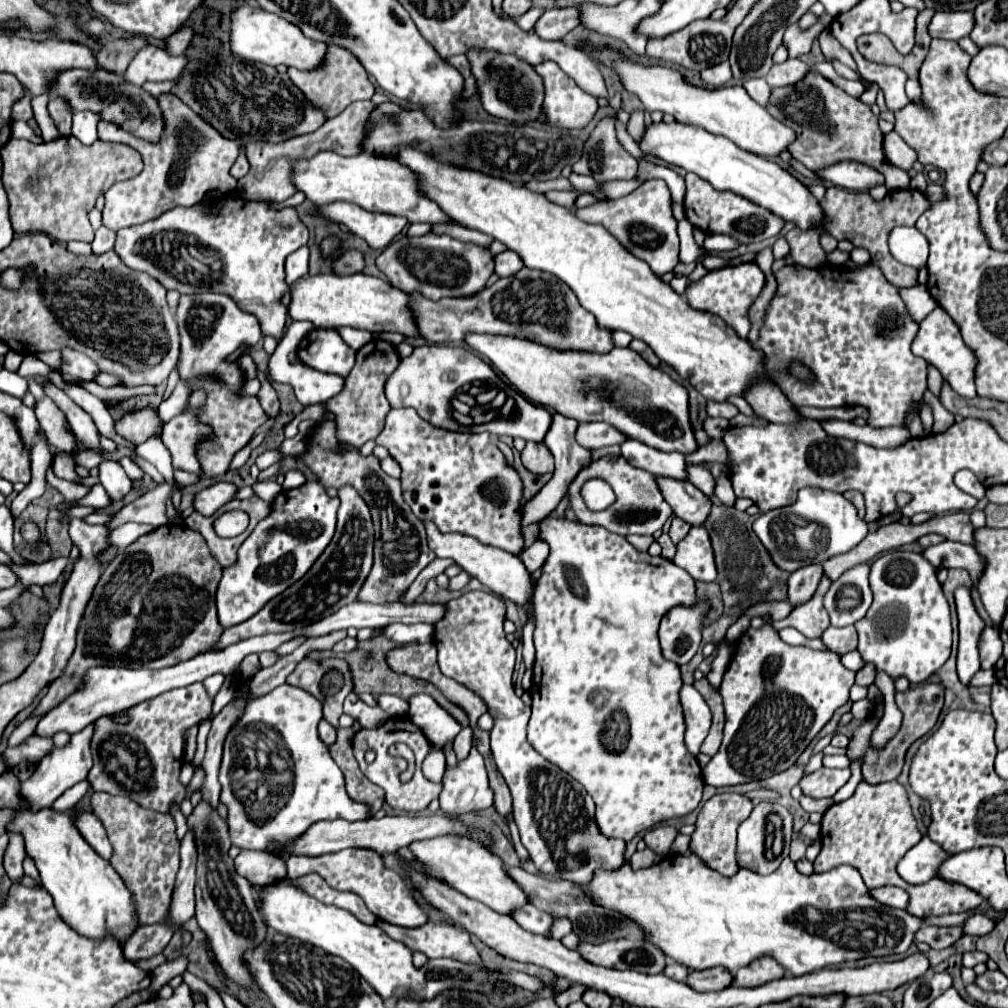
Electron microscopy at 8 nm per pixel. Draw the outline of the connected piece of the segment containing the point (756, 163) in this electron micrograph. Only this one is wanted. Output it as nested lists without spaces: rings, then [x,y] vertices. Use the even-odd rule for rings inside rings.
[[[652,122],[650,126],[646,126],[638,146],[644,156],[654,156],[670,166],[680,166],[686,172],[698,174],[700,178],[710,182],[716,190],[730,190],[738,196],[744,196],[754,204],[768,208],[786,222],[794,222],[798,228],[806,230],[812,224],[822,224],[824,218],[822,208],[802,182],[798,182],[776,162],[750,154],[724,136],[714,136],[700,126],[684,122],[672,122],[672,124]]]

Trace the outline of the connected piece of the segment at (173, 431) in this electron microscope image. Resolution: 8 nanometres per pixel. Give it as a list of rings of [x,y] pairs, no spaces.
[[[182,412],[174,416],[162,430],[162,442],[172,454],[172,466],[198,474],[200,464],[196,458],[196,444],[202,438],[210,436],[210,428],[200,424],[196,416],[190,412]]]

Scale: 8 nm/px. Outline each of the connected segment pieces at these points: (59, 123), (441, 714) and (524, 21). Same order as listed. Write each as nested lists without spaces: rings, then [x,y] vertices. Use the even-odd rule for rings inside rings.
[[[54,98],[48,102],[48,110],[50,110],[50,116],[56,124],[56,128],[60,130],[62,136],[68,136],[70,134],[70,126],[72,126],[72,114],[68,114],[64,108],[64,102],[60,98]]]
[[[416,694],[409,701],[408,718],[428,736],[428,742],[436,748],[442,748],[460,732],[460,724],[428,694]]]
[[[532,6],[526,14],[522,14],[522,16],[518,18],[518,26],[520,26],[522,30],[532,30],[532,28],[534,28],[534,24],[536,24],[536,20],[544,14],[544,10],[546,10],[546,8]]]

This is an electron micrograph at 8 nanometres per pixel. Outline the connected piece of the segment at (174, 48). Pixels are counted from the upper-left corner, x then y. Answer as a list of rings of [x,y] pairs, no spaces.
[[[192,26],[180,28],[176,34],[172,34],[172,36],[166,40],[168,52],[174,54],[174,56],[184,54],[186,48],[188,48],[188,44],[190,44],[190,40],[192,40],[192,36],[194,36],[194,28],[192,28]]]

